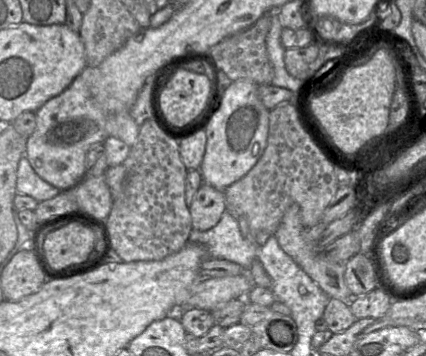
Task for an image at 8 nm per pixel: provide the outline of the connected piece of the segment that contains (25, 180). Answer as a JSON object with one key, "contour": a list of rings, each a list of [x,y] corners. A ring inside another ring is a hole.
{"contour":[[[25,155],[18,164],[16,189],[17,193],[29,195],[38,202],[51,199],[61,192],[35,172]]]}

